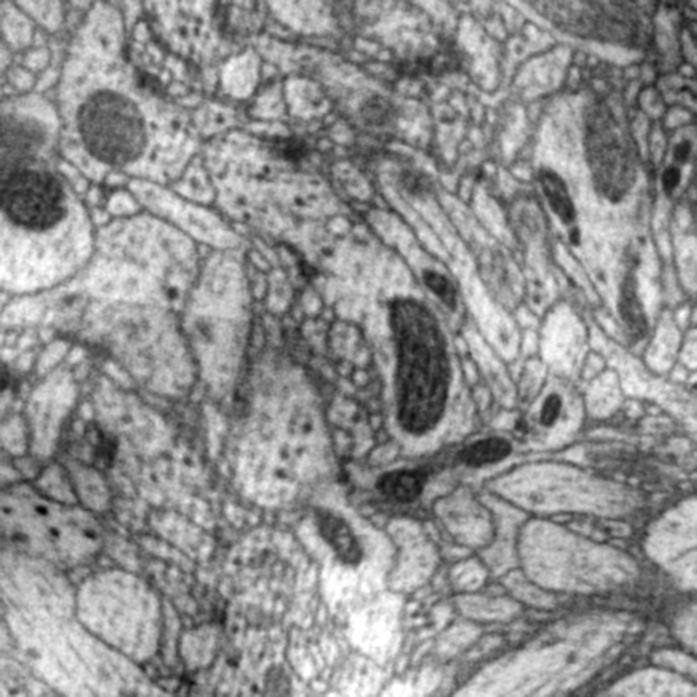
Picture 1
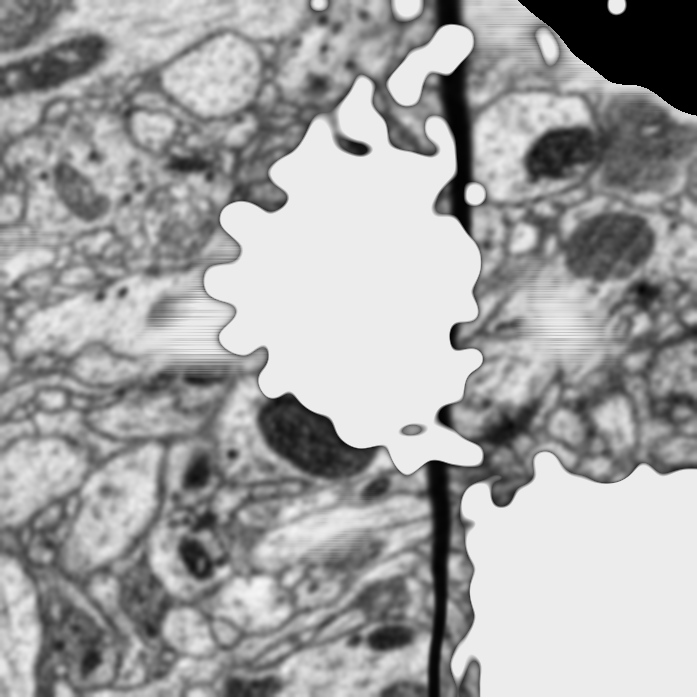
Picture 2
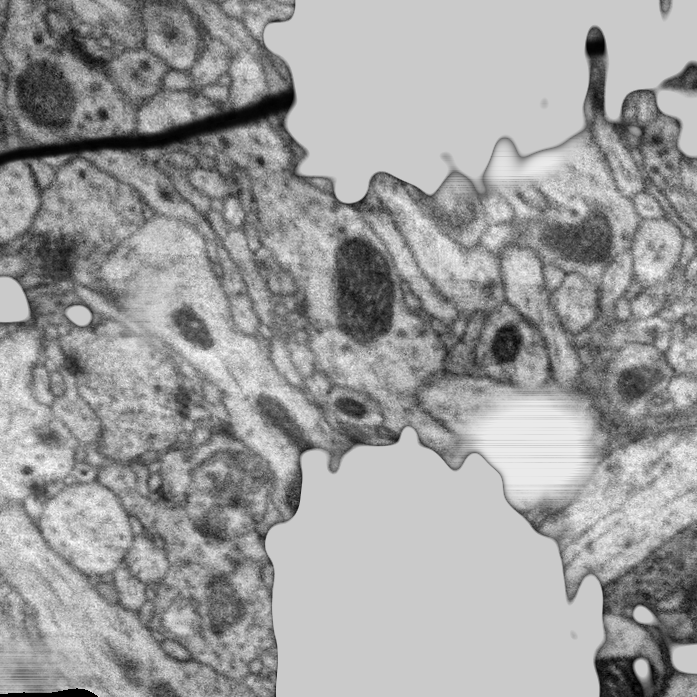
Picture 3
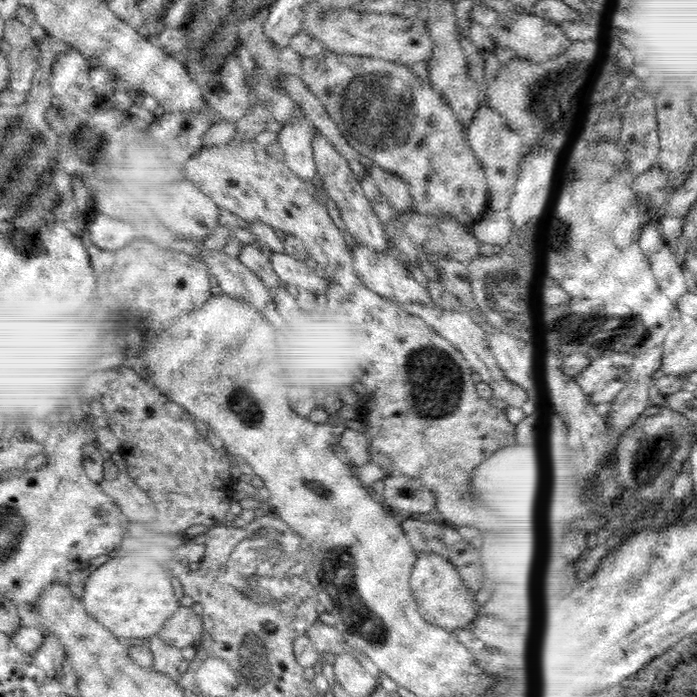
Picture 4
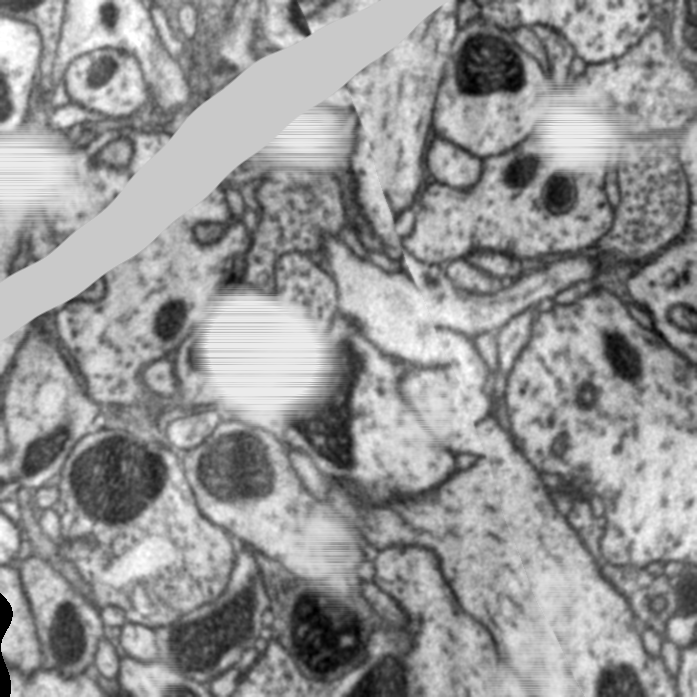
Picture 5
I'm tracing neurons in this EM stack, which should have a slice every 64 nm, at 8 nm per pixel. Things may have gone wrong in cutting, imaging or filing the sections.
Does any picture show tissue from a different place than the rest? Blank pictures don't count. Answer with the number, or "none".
5

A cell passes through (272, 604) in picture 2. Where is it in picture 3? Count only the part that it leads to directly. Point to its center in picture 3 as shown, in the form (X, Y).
(525, 286)

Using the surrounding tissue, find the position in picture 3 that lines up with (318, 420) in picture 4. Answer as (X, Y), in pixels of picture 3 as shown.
(260, 333)

